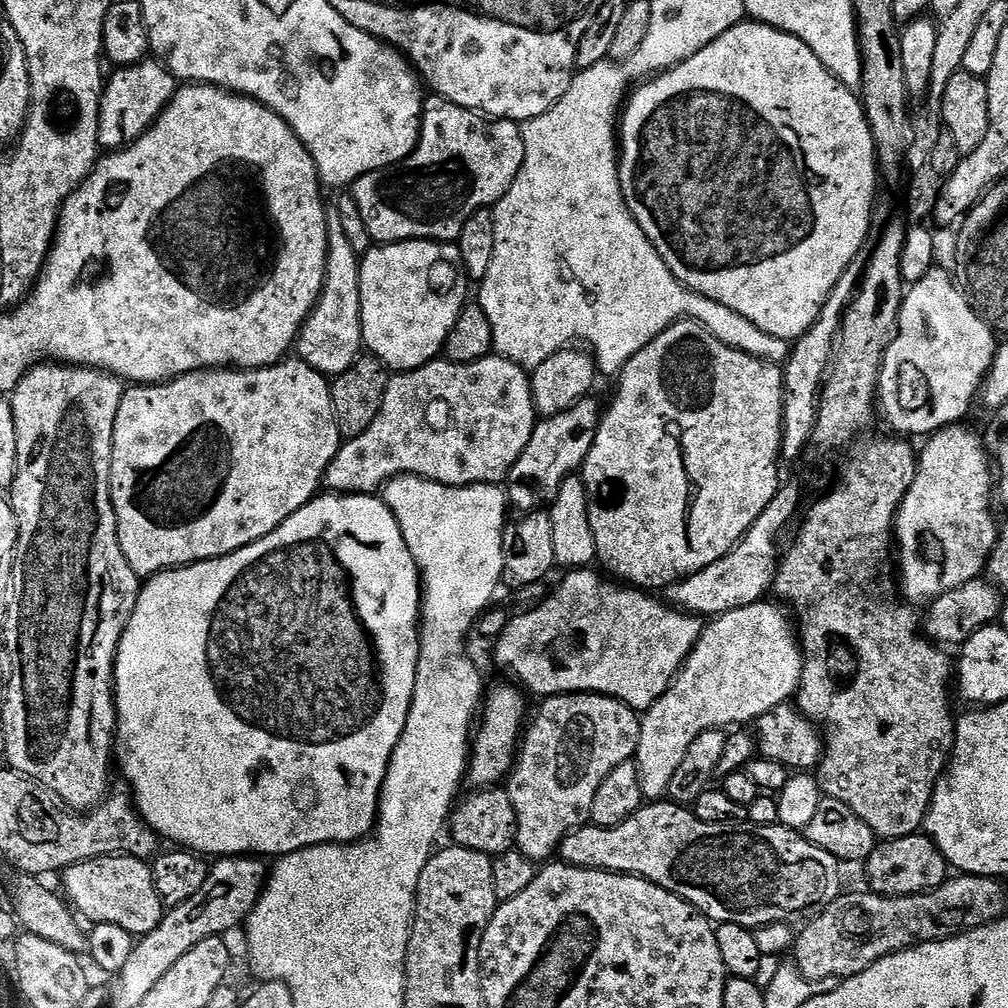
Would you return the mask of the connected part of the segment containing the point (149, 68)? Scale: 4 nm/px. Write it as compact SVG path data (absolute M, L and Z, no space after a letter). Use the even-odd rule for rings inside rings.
M149 58L143 60L140 64L135 64L129 68L116 68L115 71L107 77L104 85L104 93L100 96L100 129L98 138L100 139L101 149L119 150L127 148L133 144L146 130L154 123L166 110L166 106L176 97L178 81L159 60Z

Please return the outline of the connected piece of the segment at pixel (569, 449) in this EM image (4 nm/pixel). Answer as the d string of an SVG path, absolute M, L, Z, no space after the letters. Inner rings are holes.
M592 396L584 397L570 410L541 419L537 423L530 442L526 444L521 457L511 467L511 472L506 481L506 495L515 511L518 509L522 514L532 514L545 509L548 505L551 505L551 502L557 496L557 492L565 478L577 473L583 467L586 455L589 454L590 447L594 444L594 438L597 437L597 426L600 424L602 415L601 404L599 405L593 398Z

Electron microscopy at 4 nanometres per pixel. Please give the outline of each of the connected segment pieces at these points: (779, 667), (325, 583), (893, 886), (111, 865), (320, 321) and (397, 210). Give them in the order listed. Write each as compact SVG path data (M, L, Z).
M768 603L751 604L715 617L703 629L700 640L693 646L671 687L643 713L634 763L640 775L645 801L660 802L667 797L670 778L674 778L678 766L682 766L686 750L694 746L694 738L707 732L728 730L733 726L751 725L762 714L772 712L775 707L787 704L795 697L804 669L804 654L798 643L798 632L793 617L788 617L780 609L783 607L779 603Z
M320 494L310 501L302 510L290 514L278 530L266 534L258 542L246 546L237 552L219 556L217 560L203 560L197 564L185 564L182 568L169 568L156 576L147 577L143 581L138 602L134 606L134 614L126 626L116 651L116 675L114 691L116 693L116 739L114 741L114 756L120 760L120 768L128 779L127 787L134 797L134 807L144 819L145 824L156 833L157 837L173 840L173 845L184 850L203 854L208 858L240 858L245 854L255 854L260 858L279 858L289 856L310 846L319 844L354 844L357 840L372 835L376 827L376 818L380 811L380 791L388 773L388 763L394 754L394 746L402 738L402 730L406 726L408 711L412 705L414 682L420 657L420 610L422 607L422 581L420 572L416 569L414 558L410 554L410 546L406 546L406 538L402 538L402 530L394 518L394 514L384 505L383 499L376 494Z
M917 834L877 843L862 871L868 875L867 887L873 893L889 898L902 898L933 892L942 886L945 880L949 879L950 865L931 836Z
M103 856L63 869L63 895L85 921L122 926L134 938L150 934L166 911L154 886L152 869L136 856Z
M329 215L328 269L324 289L320 291L320 300L308 315L308 320L300 327L294 345L299 359L305 360L311 368L329 378L350 370L364 348L360 317L360 262L361 257L346 239L346 230L342 230L342 218Z
M432 94L424 102L416 149L399 164L358 178L351 185L350 195L358 206L358 214L362 214L370 238L377 245L396 244L399 240L456 242L462 234L462 226L466 226L475 212L480 208L491 209L508 193L522 170L525 154L524 133L517 121L485 118Z

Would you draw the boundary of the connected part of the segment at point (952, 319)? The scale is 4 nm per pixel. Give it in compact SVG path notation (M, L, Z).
M934 266L905 291L900 304L900 317L892 343L884 352L880 382L876 389L879 419L881 416L896 431L893 433L897 437L927 438L943 428L959 425L963 421L960 419L971 410L972 403L981 395L988 371L992 369L998 347L997 333L971 309L957 281L953 277L952 280L946 269Z

